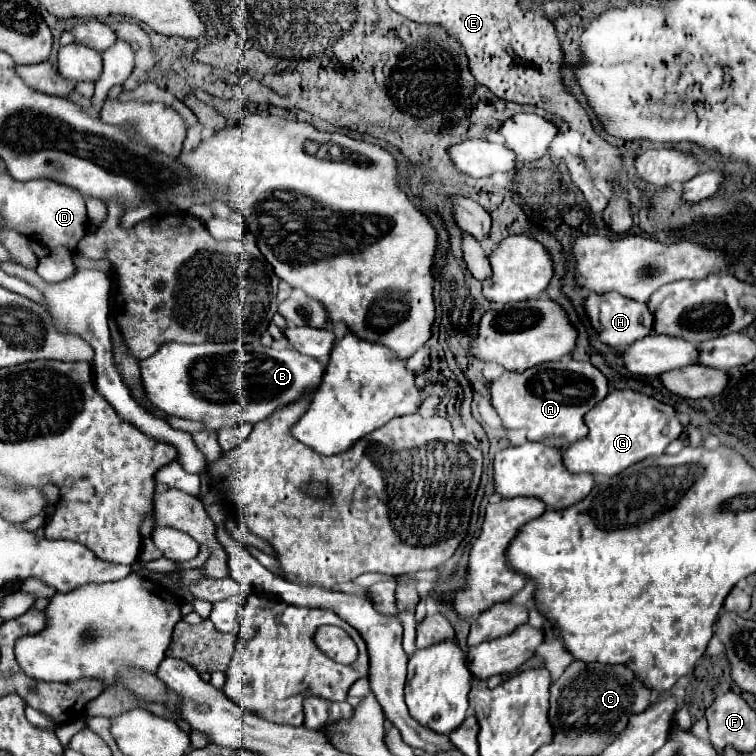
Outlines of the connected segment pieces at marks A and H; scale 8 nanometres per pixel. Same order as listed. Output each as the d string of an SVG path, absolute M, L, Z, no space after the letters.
M565 356L559 362L541 364L521 374L503 372L499 378L489 382L489 392L491 404L507 430L525 428L529 442L567 448L587 436L583 416L609 394L609 382L589 362L577 362Z
M617 292L585 294L583 310L585 310L593 330L599 334L599 340L611 348L627 348L627 344L633 344L635 340L639 340L651 332L651 312L647 312L647 304L627 300L625 296L619 296Z

